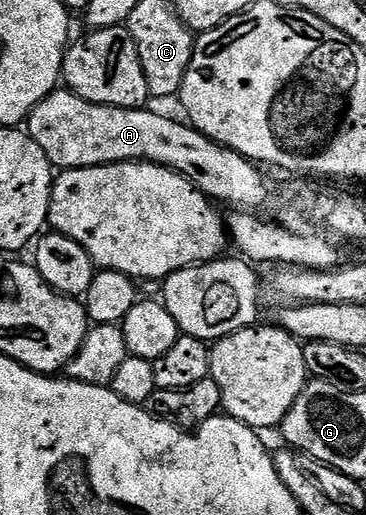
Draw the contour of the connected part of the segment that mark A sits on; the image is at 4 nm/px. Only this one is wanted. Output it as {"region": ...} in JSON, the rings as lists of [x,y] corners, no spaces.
{"region":[[[57,89],[30,112],[26,120],[28,136],[46,153],[53,168],[101,167],[111,163],[157,163],[169,167],[179,175],[185,175],[203,195],[217,204],[233,203],[236,209],[260,209],[271,197],[268,179],[261,168],[251,159],[242,157],[234,149],[223,147],[210,137],[206,137],[197,127],[187,121],[179,123],[168,115],[159,115],[139,107],[107,107],[86,101],[67,89]]]}

